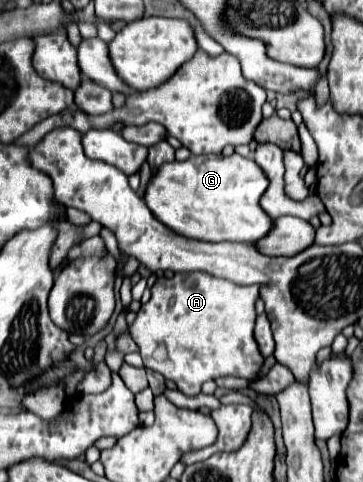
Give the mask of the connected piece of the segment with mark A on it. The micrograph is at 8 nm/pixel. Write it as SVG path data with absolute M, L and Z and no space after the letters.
M180 274L174 278L158 278L152 286L152 298L142 304L138 318L130 326L144 368L152 368L166 380L174 380L176 388L186 396L198 396L206 380L220 376L256 378L264 364L252 334L258 292L258 286L224 284L216 276Z

